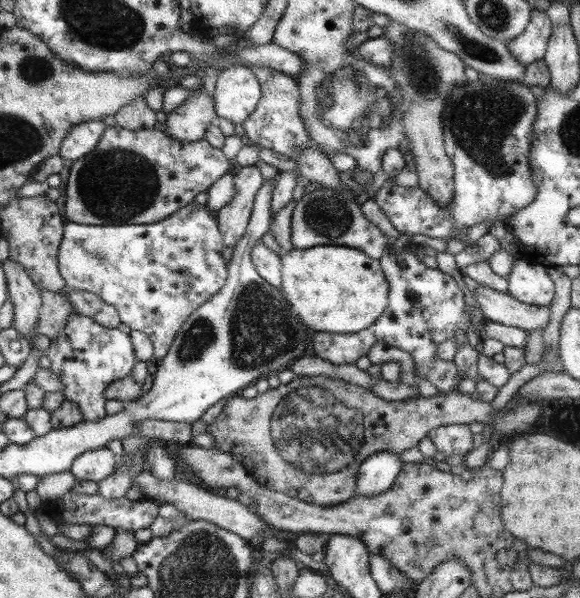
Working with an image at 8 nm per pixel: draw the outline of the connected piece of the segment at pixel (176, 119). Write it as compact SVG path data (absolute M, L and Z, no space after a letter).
M202 87L191 89L192 96L173 112L165 114L165 133L175 141L204 139L205 128L216 121L214 103Z

